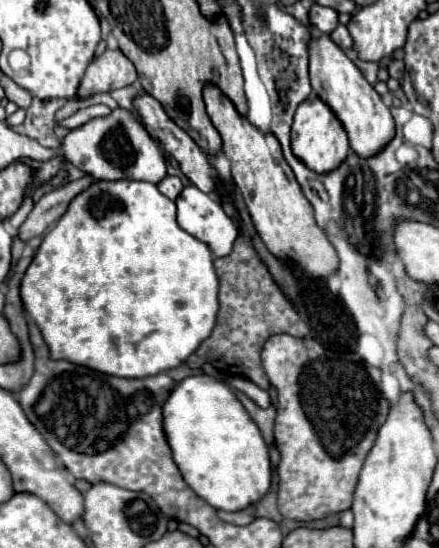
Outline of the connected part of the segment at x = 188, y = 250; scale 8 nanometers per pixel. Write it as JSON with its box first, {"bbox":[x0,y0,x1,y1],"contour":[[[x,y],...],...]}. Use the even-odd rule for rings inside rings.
{"bbox":[21,179,219,377],"contour":[[[129,179],[97,181],[87,191],[83,191],[71,201],[67,213],[43,237],[31,265],[27,267],[21,279],[23,307],[29,313],[29,317],[35,319],[37,327],[41,329],[43,339],[49,345],[51,359],[65,359],[65,361],[89,367],[93,371],[117,375],[117,377],[149,377],[149,375],[157,375],[161,371],[167,371],[167,369],[173,369],[185,363],[187,357],[201,345],[201,341],[205,341],[211,335],[215,327],[217,311],[219,311],[219,299],[217,299],[219,281],[213,269],[213,255],[205,243],[197,241],[193,235],[189,235],[177,225],[175,211],[177,211],[175,203],[169,201],[165,195],[161,195],[157,185],[147,183],[147,181],[129,181]]]}

